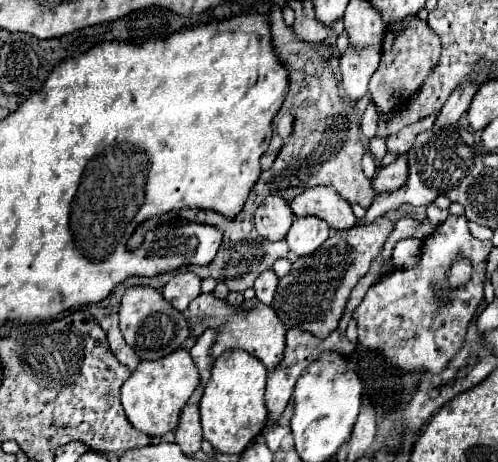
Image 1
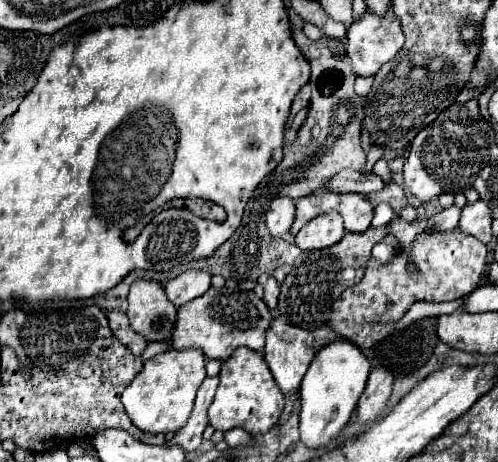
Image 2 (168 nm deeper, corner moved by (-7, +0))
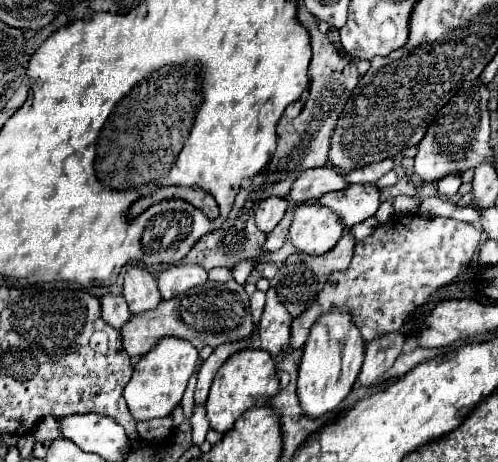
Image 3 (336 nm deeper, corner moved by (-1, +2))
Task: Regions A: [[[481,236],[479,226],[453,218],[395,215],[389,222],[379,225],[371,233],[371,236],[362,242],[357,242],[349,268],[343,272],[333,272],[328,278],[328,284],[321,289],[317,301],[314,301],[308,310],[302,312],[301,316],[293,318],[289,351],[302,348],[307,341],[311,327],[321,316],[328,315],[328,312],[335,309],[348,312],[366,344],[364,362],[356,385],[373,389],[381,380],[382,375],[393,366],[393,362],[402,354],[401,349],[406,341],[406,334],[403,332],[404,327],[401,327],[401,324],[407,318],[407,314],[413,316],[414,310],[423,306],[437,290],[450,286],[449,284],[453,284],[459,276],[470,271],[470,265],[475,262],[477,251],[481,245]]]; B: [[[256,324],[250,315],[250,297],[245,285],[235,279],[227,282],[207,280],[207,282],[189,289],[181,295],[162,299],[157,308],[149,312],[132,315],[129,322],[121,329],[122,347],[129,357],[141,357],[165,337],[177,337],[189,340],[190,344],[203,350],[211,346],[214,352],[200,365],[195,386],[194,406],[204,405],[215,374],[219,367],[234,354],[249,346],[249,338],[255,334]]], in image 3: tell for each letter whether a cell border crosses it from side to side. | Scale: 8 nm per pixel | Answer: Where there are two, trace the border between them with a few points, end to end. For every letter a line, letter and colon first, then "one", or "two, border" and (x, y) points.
A: two, border (402, 330), (389, 330), (366, 345)
B: two, border (248, 339), (225, 342), (213, 348)

